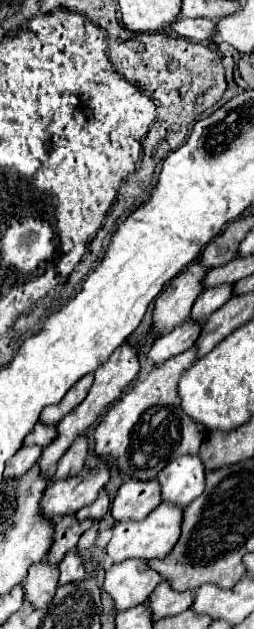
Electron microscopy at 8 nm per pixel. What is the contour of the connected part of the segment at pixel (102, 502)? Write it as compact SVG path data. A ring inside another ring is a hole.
M101 492L99 498L97 498L93 504L85 506L83 510L79 510L79 512L75 514L75 518L77 518L79 522L83 522L83 520L101 520L107 512L109 512L109 496L107 496L105 492Z

